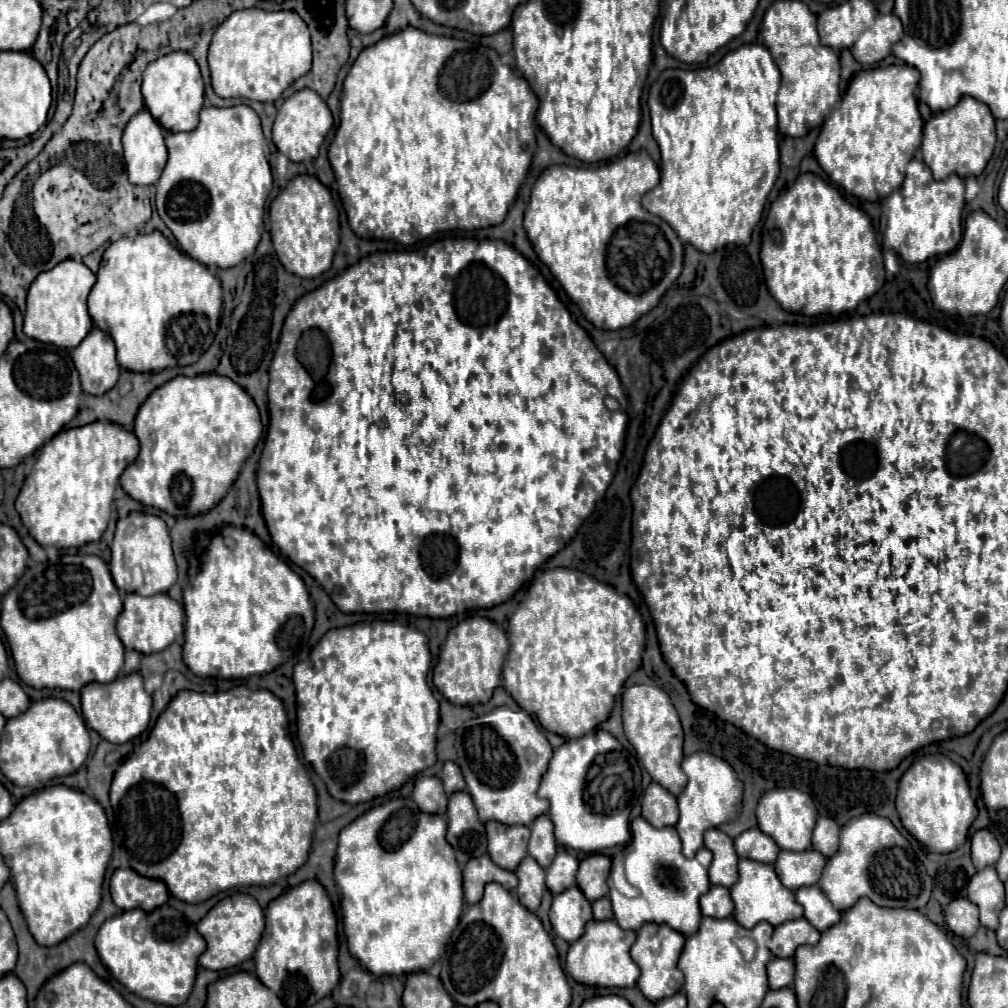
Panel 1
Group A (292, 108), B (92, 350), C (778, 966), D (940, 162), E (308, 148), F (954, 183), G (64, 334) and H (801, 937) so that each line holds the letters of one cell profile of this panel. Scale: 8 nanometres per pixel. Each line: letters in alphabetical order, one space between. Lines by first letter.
A E
B
C
D
F
G
H

